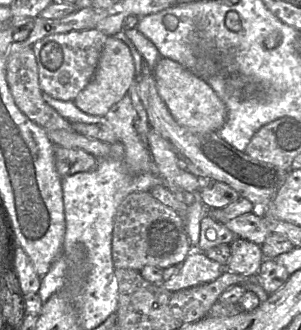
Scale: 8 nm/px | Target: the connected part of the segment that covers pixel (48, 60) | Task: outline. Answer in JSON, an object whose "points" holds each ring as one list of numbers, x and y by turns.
{"points":[[97,29,52,34,33,44,42,92,62,101,73,101,91,81,109,36]]}

